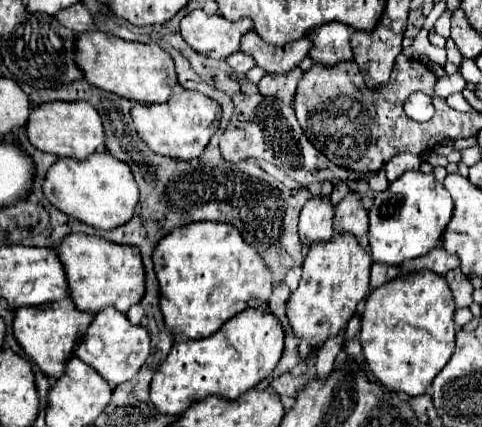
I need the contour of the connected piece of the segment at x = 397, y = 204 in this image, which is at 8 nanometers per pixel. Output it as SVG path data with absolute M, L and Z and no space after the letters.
M420 170L402 174L388 186L388 190L376 194L368 210L372 260L386 266L400 266L404 260L428 254L428 250L440 242L440 236L452 218L452 210L454 204L448 190L434 178L434 174L424 174Z

